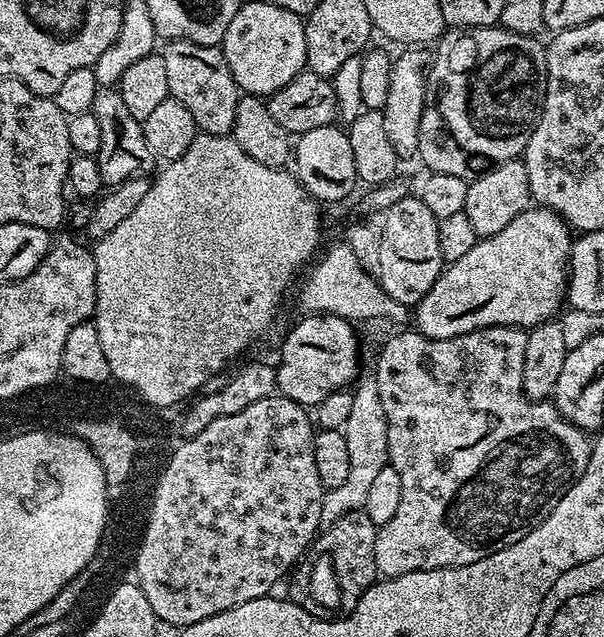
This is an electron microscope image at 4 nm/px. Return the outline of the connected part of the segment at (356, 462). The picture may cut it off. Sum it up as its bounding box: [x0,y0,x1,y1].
[321,374,388,526]

